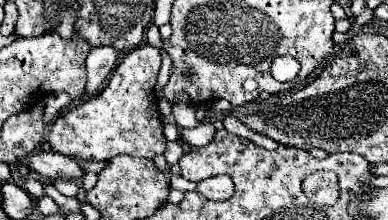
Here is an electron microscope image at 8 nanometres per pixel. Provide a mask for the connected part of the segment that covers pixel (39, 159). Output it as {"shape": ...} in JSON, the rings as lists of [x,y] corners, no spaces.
{"shape":[[[32,152],[28,156],[28,166],[30,170],[38,172],[40,176],[44,178],[72,178],[76,182],[82,180],[82,176],[86,174],[84,168],[80,168],[78,162],[70,160],[68,156],[62,156],[62,154],[52,154],[52,152]]]}

